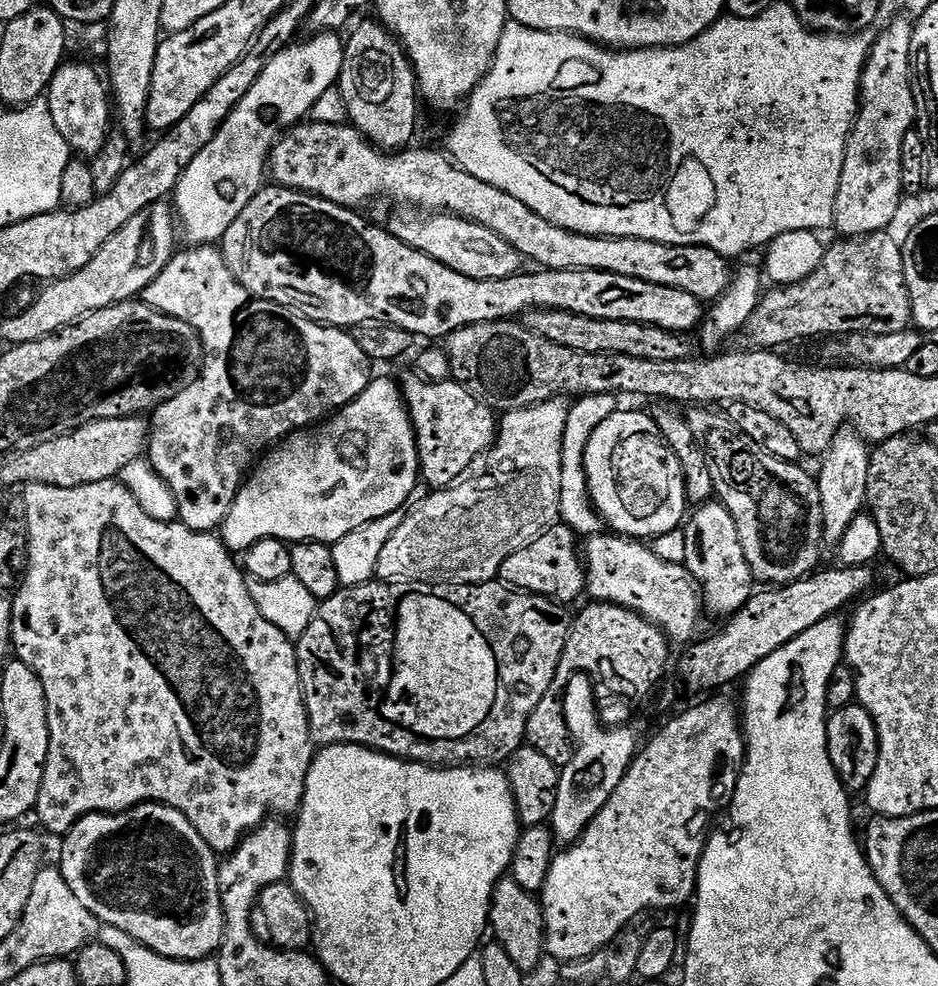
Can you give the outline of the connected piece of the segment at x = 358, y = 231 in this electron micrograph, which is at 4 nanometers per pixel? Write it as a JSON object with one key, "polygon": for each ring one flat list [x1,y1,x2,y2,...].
{"polygon":[[265,186,226,230,222,241,226,266,230,266,230,272,247,290,249,297,294,308,303,316,319,324,327,324,329,328,355,330,359,324,383,322,404,328,416,338,447,338,459,328,474,326,478,322,520,318,533,308,570,310,574,314,586,314,586,318,638,322,681,334,699,329,706,315,702,301,694,298,694,294,686,294,686,290,674,290,674,286,654,286,654,282,642,282,642,278,626,278,626,274,610,274,602,270,546,268,532,270,536,272,521,270,505,280,466,278,442,266,442,262,414,250,393,236,387,227,379,228,363,220,360,214,321,196,311,196,308,192]]}

